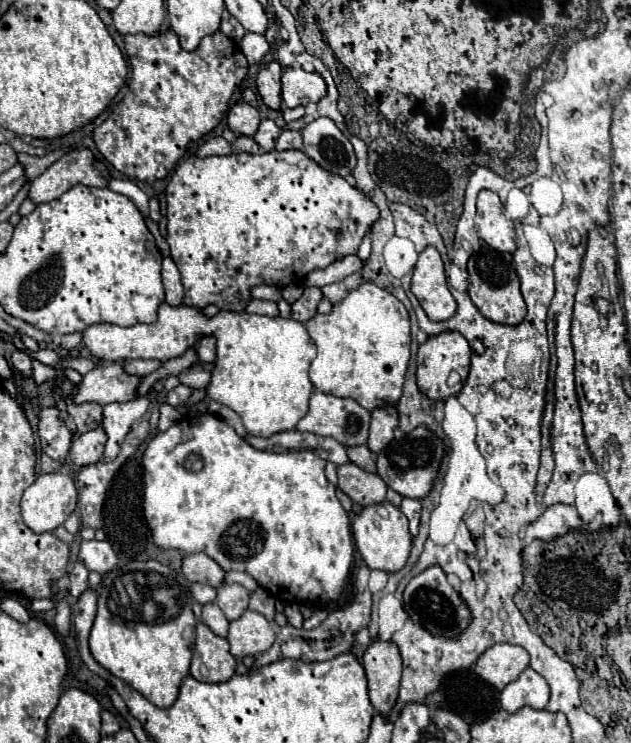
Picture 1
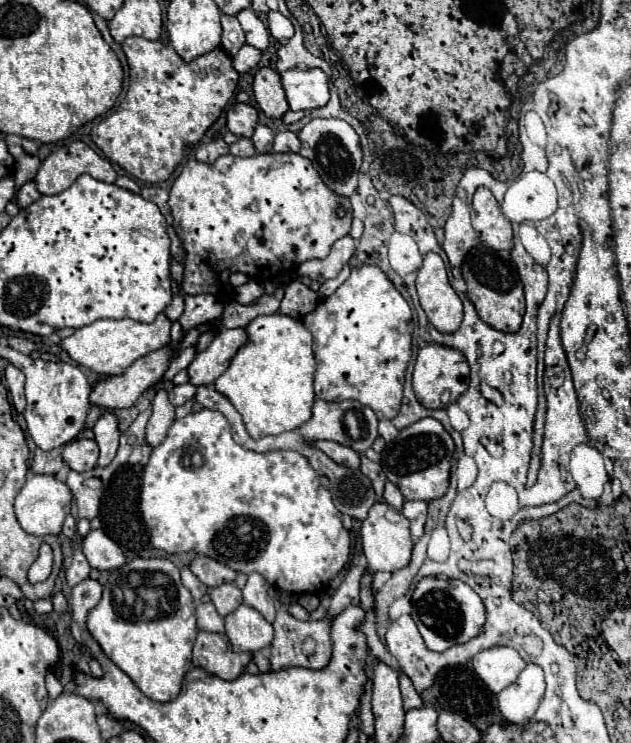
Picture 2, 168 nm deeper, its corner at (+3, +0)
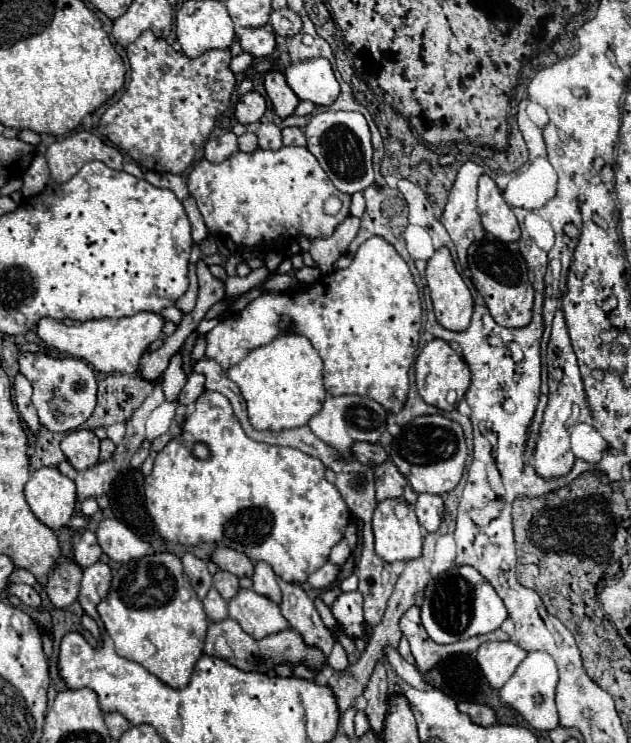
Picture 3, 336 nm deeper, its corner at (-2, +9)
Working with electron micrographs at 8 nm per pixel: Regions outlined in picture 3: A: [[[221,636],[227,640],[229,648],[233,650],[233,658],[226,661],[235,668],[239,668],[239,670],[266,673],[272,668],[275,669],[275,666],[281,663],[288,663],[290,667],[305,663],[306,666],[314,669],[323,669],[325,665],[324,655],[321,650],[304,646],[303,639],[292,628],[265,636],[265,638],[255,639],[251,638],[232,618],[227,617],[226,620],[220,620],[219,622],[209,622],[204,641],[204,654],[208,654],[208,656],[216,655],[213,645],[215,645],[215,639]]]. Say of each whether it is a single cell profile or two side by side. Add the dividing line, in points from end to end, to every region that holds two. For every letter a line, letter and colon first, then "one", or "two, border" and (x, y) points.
A: one

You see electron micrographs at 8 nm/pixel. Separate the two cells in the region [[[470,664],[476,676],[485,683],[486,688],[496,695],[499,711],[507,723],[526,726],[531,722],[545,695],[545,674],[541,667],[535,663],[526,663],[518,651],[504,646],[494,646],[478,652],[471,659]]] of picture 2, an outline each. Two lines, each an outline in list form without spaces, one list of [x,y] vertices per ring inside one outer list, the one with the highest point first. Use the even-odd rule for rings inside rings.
[[[494,646],[478,652],[470,664],[486,688],[496,695],[518,679],[527,663],[512,647]]]
[[[527,663],[518,679],[496,694],[505,721],[519,726],[529,724],[545,695],[545,687],[544,670],[535,663]]]

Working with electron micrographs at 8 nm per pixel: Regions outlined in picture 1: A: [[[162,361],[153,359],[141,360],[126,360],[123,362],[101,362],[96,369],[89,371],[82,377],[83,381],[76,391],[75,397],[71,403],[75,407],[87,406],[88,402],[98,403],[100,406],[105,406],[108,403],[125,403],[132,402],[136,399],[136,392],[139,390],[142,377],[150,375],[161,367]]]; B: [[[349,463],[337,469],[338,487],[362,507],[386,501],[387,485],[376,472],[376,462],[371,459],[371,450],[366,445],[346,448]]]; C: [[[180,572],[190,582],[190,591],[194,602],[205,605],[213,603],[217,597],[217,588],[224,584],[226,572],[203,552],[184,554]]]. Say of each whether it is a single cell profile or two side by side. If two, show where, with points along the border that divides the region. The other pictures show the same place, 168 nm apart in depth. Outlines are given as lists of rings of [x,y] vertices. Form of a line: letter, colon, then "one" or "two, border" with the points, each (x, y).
A: two, border (122, 362), (122, 367), (125, 371), (141, 377)
B: two, border (349, 462), (362, 468), (375, 472)
C: two, border (190, 584), (193, 582), (207, 583), (216, 588)

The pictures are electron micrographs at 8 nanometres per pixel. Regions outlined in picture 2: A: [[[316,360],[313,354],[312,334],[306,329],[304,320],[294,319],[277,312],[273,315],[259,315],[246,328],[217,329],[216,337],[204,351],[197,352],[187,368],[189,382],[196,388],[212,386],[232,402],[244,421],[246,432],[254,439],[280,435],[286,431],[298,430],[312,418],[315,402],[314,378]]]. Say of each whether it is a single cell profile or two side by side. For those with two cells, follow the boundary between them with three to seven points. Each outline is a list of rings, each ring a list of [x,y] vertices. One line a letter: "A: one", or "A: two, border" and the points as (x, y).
A: two, border (246, 328), (247, 340), (233, 355), (229, 364), (212, 385)

